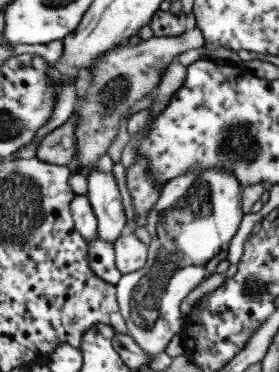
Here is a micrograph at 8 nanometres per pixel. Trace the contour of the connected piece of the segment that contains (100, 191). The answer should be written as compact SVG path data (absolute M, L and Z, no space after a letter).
M94 168L87 177L87 195L98 219L101 241L115 243L125 230L127 215L113 173Z

